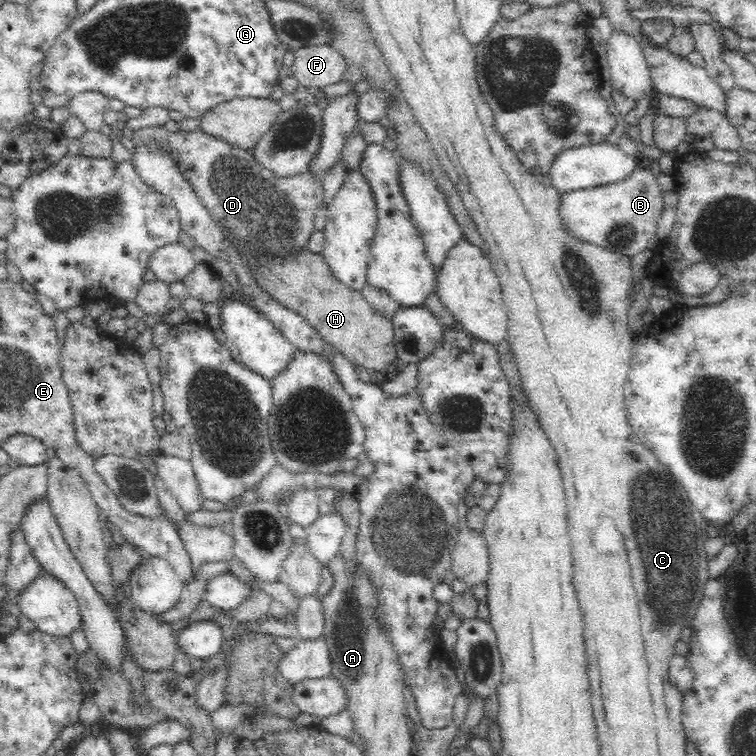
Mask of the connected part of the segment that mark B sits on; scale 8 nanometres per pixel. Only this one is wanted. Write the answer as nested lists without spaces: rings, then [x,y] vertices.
[[[637,168],[620,182],[563,193],[561,213],[566,227],[582,239],[633,258],[656,238],[664,194],[649,170]]]

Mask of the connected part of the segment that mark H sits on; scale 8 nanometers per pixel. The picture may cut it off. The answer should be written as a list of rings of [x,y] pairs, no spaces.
[[[308,249],[301,251],[298,257],[289,257],[286,261],[270,261],[270,257],[246,257],[257,282],[264,286],[275,300],[285,307],[298,312],[316,331],[326,344],[334,346],[346,360],[354,365],[363,366],[369,371],[380,371],[398,359],[394,347],[394,326],[390,319],[377,314],[377,312],[364,301],[362,294],[345,286],[337,276],[334,276],[330,266],[321,253],[312,253]]]

